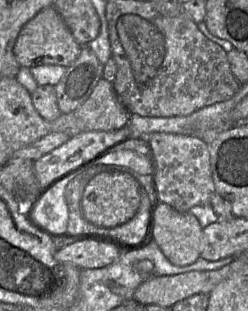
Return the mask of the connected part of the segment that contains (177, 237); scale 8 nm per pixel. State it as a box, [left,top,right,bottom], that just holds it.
[153,202,203,265]

